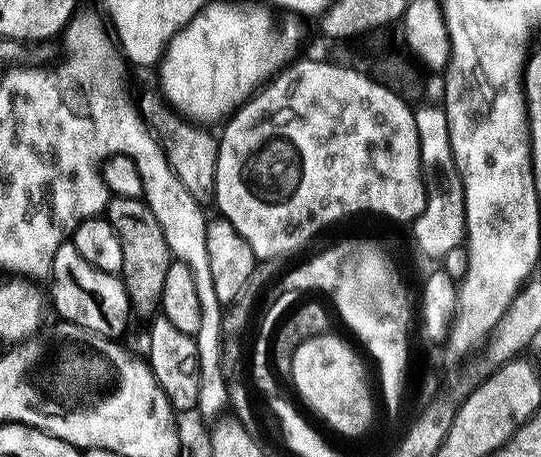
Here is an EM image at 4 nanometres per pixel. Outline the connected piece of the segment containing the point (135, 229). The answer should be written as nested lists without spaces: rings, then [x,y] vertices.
[[[111,196],[107,201],[105,219],[111,223],[121,242],[121,266],[123,267],[121,279],[131,303],[131,311],[136,317],[154,317],[160,311],[163,303],[165,271],[155,268],[138,268],[137,265],[131,264],[131,256],[160,256],[163,262],[170,261],[172,254],[165,242],[165,234],[157,222],[153,210],[143,198]]]

